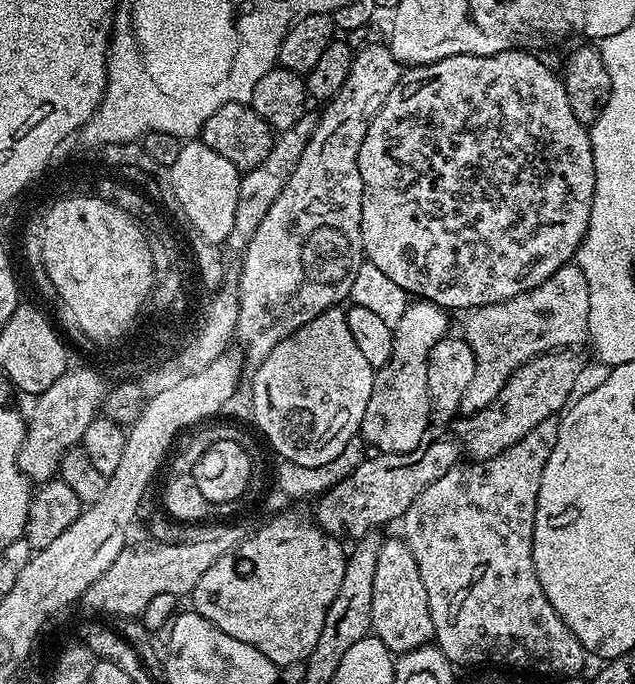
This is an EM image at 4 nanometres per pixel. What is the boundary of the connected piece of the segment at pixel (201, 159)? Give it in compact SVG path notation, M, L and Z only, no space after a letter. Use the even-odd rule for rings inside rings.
M192 138L181 143L178 159L167 169L166 176L177 206L192 223L192 232L197 237L214 245L227 245L230 230L234 230L234 210L238 210L241 175L234 162L222 158L222 154L206 146L203 139Z

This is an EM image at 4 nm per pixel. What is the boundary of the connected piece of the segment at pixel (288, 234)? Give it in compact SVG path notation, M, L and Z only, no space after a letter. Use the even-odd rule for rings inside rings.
M369 42L353 55L350 74L346 74L342 90L323 105L324 113L319 113L316 128L304 144L294 170L289 172L288 180L278 198L274 198L270 210L266 210L266 218L262 218L262 224L254 230L254 238L243 249L240 309L234 336L238 342L240 339L239 347L249 365L259 364L280 340L291 337L327 308L343 305L343 300L349 299L354 274L358 274L358 266L366 262L360 229L362 174L358 174L358 150L362 150L369 122L378 114L386 98L390 98L390 90L399 82L401 71L401 65L387 43Z

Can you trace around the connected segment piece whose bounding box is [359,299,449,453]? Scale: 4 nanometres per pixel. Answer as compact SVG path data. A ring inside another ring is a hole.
M417 299L409 303L406 314L394 325L392 341L394 350L390 354L390 362L386 366L375 369L372 377L372 393L370 402L366 402L366 414L360 423L359 435L365 445L373 444L377 453L381 452L409 452L422 442L424 436L429 435L430 398L428 397L428 387L426 386L426 366L428 365L428 355L430 350L439 340L445 339L448 332L449 313L440 308L437 304L431 304L428 300Z

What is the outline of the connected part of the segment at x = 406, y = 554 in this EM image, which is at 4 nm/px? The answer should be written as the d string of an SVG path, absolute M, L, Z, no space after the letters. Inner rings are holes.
M396 538L396 540L385 539L378 550L378 566L374 566L374 599L370 605L370 618L372 619L372 632L393 654L418 650L433 643L436 631L434 630L434 618L430 618L430 602L426 598L426 586L422 583L422 574L418 574L418 562L414 562L414 556L410 554L410 546L402 538Z

